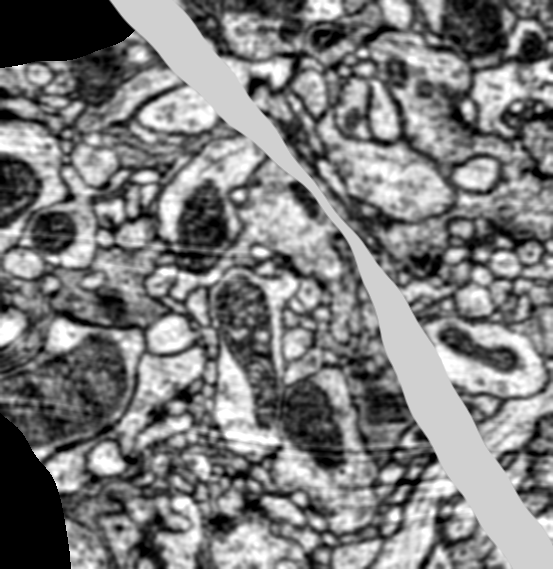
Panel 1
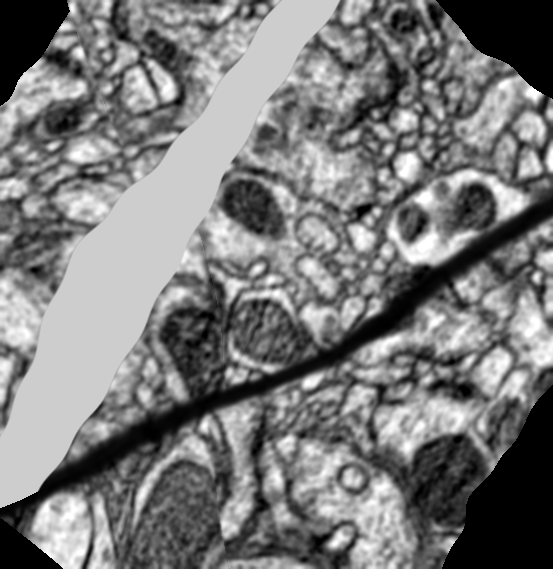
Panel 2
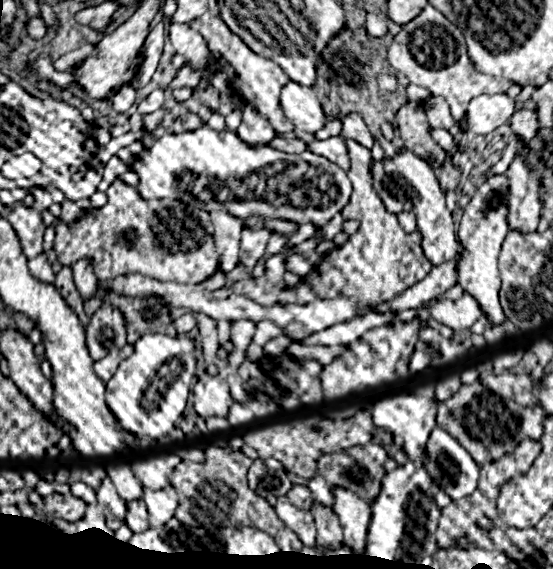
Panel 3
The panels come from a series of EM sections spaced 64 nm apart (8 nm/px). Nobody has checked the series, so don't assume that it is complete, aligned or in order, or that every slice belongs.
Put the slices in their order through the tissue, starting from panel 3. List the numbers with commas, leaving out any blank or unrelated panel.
3, 1, 2

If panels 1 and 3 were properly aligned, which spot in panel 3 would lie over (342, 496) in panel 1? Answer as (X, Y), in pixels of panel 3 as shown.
(87, 236)

